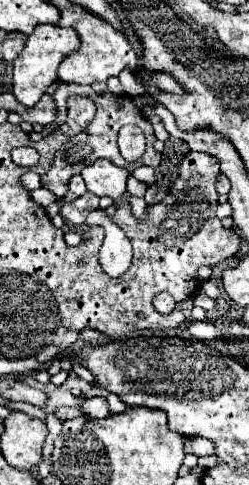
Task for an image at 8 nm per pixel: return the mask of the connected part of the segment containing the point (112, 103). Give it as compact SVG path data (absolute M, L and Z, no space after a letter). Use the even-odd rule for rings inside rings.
M91 92L89 98L91 98L91 100L95 102L95 106L97 106L97 112L95 112L95 118L93 118L89 130L87 130L87 132L81 132L81 134L75 136L75 138L71 138L71 140L55 154L53 166L41 176L41 186L45 186L47 190L51 190L51 192L53 192L55 196L59 196L59 198L67 192L69 178L71 178L73 174L79 174L85 166L93 164L93 162L99 160L99 158L111 160L115 166L121 166L121 168L125 168L125 170L129 170L129 172L133 172L137 166L143 166L143 164L155 168L155 166L159 166L159 162L161 162L161 154L155 152L155 148L153 148L155 136L153 136L151 122L135 108L131 96L127 96L127 94L111 94L111 92L105 92L105 94L95 94L95 92ZM123 124L137 124L137 126L145 132L145 138L147 138L147 150L145 150L145 154L143 154L139 160L135 160L135 162L127 162L127 160L119 154L119 148L117 148L117 132L119 132L119 128L121 128Z

